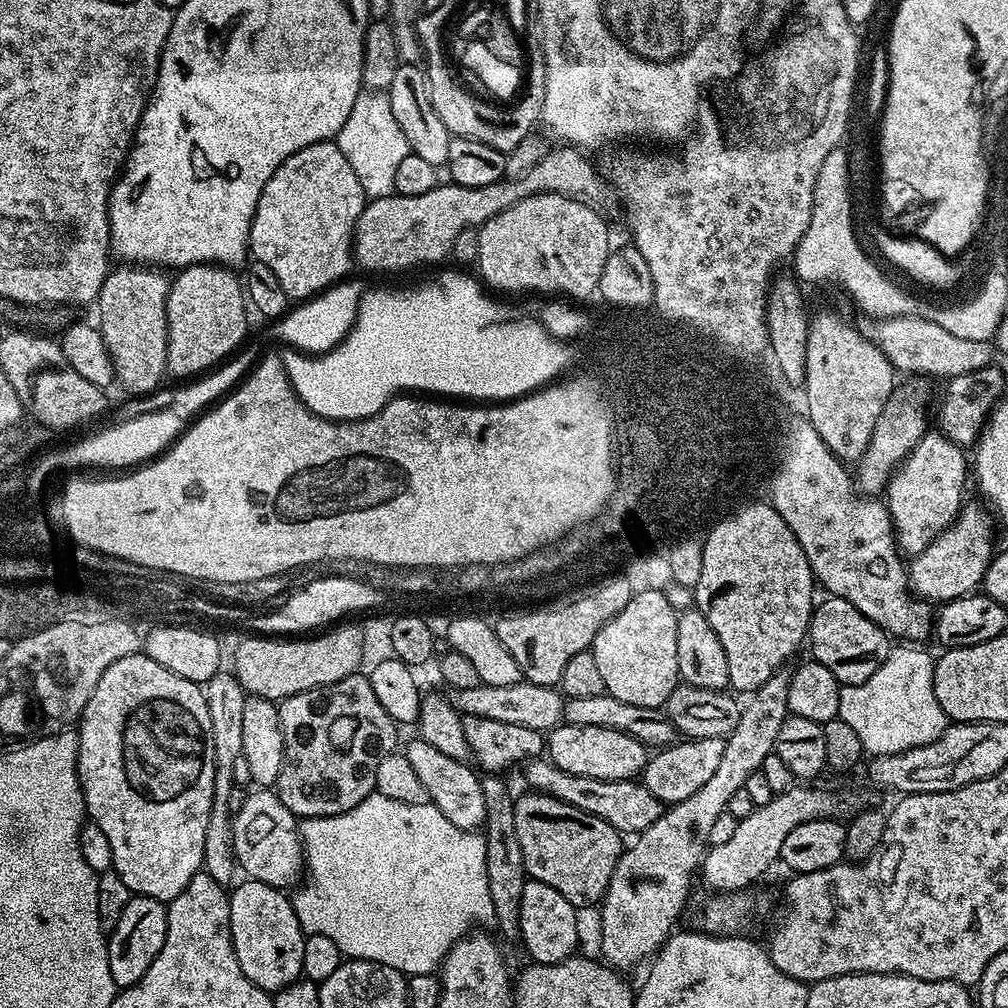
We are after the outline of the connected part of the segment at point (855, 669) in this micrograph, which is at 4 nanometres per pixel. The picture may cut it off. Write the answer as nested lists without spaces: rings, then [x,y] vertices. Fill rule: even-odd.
[[[828,596],[812,609],[812,620],[808,623],[807,647],[812,647],[811,659],[826,666],[836,681],[845,684],[861,684],[882,666],[890,651],[890,637],[877,624],[870,622],[862,610],[850,606],[848,600]]]

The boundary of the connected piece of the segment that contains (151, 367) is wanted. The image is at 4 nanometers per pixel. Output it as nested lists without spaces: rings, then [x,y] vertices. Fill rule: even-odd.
[[[152,266],[116,267],[109,271],[94,301],[94,308],[100,311],[98,327],[110,354],[115,383],[136,396],[144,396],[154,391],[168,372],[166,298],[170,280]]]

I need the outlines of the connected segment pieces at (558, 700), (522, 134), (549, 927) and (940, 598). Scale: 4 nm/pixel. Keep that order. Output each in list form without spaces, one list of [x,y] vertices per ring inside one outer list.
[[[520,679],[514,686],[486,686],[479,684],[471,690],[451,689],[447,693],[449,702],[456,707],[461,717],[477,716],[494,718],[496,722],[510,722],[513,726],[527,726],[545,734],[563,721],[565,697],[555,687],[547,688]]]
[[[539,59],[526,64],[526,79],[522,84],[522,95],[504,112],[503,105],[490,101],[485,97],[472,96],[462,81],[456,80],[452,68],[446,61],[432,60],[426,64],[428,77],[428,97],[434,106],[434,112],[442,119],[450,136],[470,138],[472,141],[482,142],[492,146],[499,152],[510,153],[518,146],[522,138],[526,138],[533,131],[539,121],[541,108],[544,105],[546,90],[546,70]]]
[[[525,879],[522,886],[520,906],[520,940],[526,951],[532,955],[531,959],[537,964],[560,964],[577,951],[576,943],[580,940],[580,924],[576,921],[577,905],[566,902],[554,886],[546,886],[546,882]]]
[[[971,502],[961,504],[960,512],[954,517],[952,524],[946,530],[942,530],[942,534],[938,534],[938,538],[934,538],[934,542],[930,542],[926,550],[922,550],[922,554],[911,557],[907,569],[908,586],[913,596],[929,602],[947,602],[959,596],[975,593],[983,585],[988,563],[994,555],[994,547],[992,548],[994,516],[983,503],[980,504]]]

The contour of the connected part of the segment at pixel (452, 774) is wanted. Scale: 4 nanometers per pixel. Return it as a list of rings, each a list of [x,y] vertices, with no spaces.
[[[413,738],[406,747],[406,755],[410,762],[410,770],[418,774],[422,786],[426,786],[428,799],[454,826],[458,826],[467,832],[479,829],[486,818],[486,803],[481,777],[475,776],[463,760],[446,758],[442,750],[430,746],[430,742],[419,738]]]

